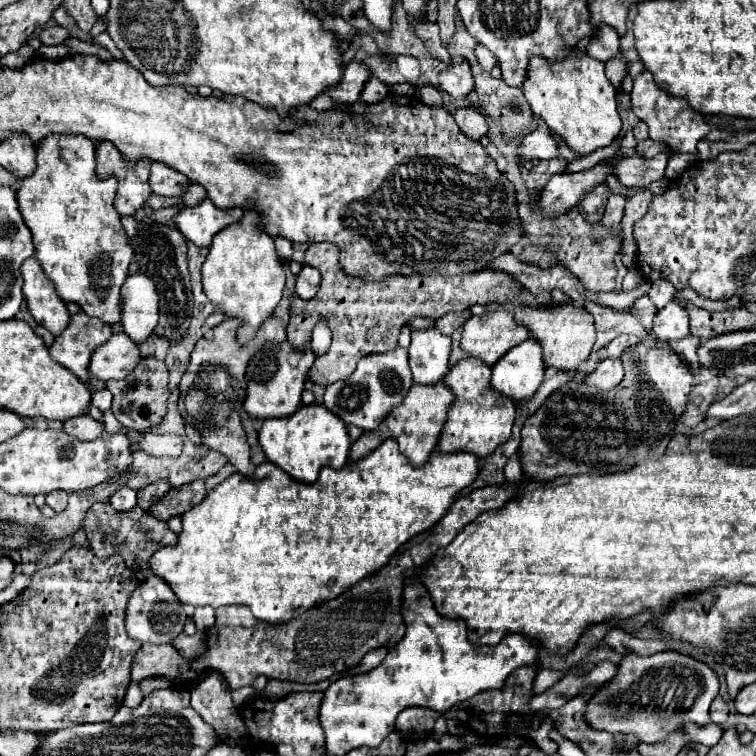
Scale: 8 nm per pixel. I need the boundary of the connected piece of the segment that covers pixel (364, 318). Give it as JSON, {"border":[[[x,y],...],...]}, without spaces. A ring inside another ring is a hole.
{"border":[[[328,242],[322,244],[310,244],[306,250],[306,264],[314,266],[322,274],[322,286],[312,300],[302,300],[298,296],[292,298],[290,306],[290,322],[288,322],[288,342],[292,342],[294,348],[302,348],[310,342],[312,328],[318,320],[326,320],[328,328],[332,332],[332,344],[328,352],[312,364],[308,378],[316,384],[328,386],[338,380],[348,378],[354,370],[360,358],[382,352],[382,350],[394,350],[398,348],[398,332],[404,324],[408,324],[414,316],[426,316],[426,318],[440,318],[448,312],[462,312],[474,304],[490,304],[490,302],[506,302],[520,296],[522,286],[504,272],[484,270],[476,274],[456,274],[456,276],[444,276],[444,274],[410,274],[400,276],[392,274],[384,280],[370,282],[364,278],[352,278],[346,276],[340,262],[336,260],[336,252],[340,248],[332,246]]]}

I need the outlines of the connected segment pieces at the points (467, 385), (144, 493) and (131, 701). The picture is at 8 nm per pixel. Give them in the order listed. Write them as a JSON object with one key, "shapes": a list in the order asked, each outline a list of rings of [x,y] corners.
{"shapes":[[[[464,358],[444,376],[444,382],[456,394],[456,400],[448,410],[448,422],[444,424],[438,440],[440,452],[470,452],[478,458],[486,458],[496,450],[496,446],[510,438],[516,406],[510,398],[504,398],[492,390],[490,376],[492,368],[480,362],[480,358]]],[[[158,480],[158,482],[152,482],[144,488],[138,490],[138,506],[142,510],[148,510],[152,504],[156,504],[168,490],[170,490],[170,482],[168,480]]],[[[130,682],[128,692],[126,692],[126,698],[124,698],[124,704],[128,708],[136,708],[140,702],[142,702],[142,690],[140,690],[140,686],[136,682]]]]}

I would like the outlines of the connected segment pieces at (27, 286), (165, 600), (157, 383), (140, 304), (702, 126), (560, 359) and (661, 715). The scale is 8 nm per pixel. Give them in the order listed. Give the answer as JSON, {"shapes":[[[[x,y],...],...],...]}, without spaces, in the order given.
{"shapes":[[[[34,256],[24,260],[24,266],[20,268],[24,278],[24,298],[28,302],[28,310],[38,326],[44,326],[54,336],[64,330],[64,326],[70,320],[70,314],[66,310],[64,300],[56,294],[52,280],[44,274],[40,262],[36,262]]],[[[148,574],[146,582],[142,582],[130,602],[128,602],[128,616],[126,616],[126,630],[128,634],[138,642],[150,642],[150,644],[170,644],[184,628],[186,612],[184,604],[172,594],[170,586],[164,582],[164,578],[156,574]]],[[[154,356],[142,358],[140,364],[128,378],[124,380],[110,380],[106,382],[106,388],[112,392],[112,412],[116,420],[126,428],[134,432],[144,432],[162,422],[168,410],[168,370],[166,364]]],[[[146,274],[126,278],[122,290],[122,328],[138,344],[142,344],[158,324],[158,294],[154,282]]],[[[642,70],[636,78],[634,78],[634,88],[630,92],[632,96],[632,112],[648,124],[650,130],[650,138],[664,142],[672,148],[676,148],[678,152],[688,152],[688,154],[696,154],[696,144],[710,132],[710,124],[706,122],[706,118],[692,110],[692,106],[682,100],[682,98],[674,98],[672,94],[668,94],[666,90],[660,90],[654,84],[654,78],[648,70]]],[[[552,302],[550,306],[540,308],[520,308],[518,320],[524,326],[528,326],[532,336],[538,338],[544,352],[544,362],[548,366],[572,372],[578,370],[580,364],[588,360],[596,340],[596,332],[594,332],[594,318],[586,308],[578,308],[572,302]]],[[[660,652],[654,656],[636,656],[626,654],[620,662],[618,674],[602,686],[602,690],[586,704],[586,720],[596,730],[606,730],[610,734],[634,734],[642,742],[660,742],[668,738],[668,734],[676,732],[684,720],[692,720],[698,724],[710,722],[708,708],[710,702],[718,696],[718,674],[706,666],[704,662],[694,660],[692,656],[684,656],[678,652]]]]}

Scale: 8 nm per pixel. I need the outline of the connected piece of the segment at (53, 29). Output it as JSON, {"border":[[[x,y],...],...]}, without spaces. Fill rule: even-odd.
{"border":[[[46,26],[44,30],[40,30],[38,38],[46,46],[58,46],[68,38],[68,30],[62,26]]]}

